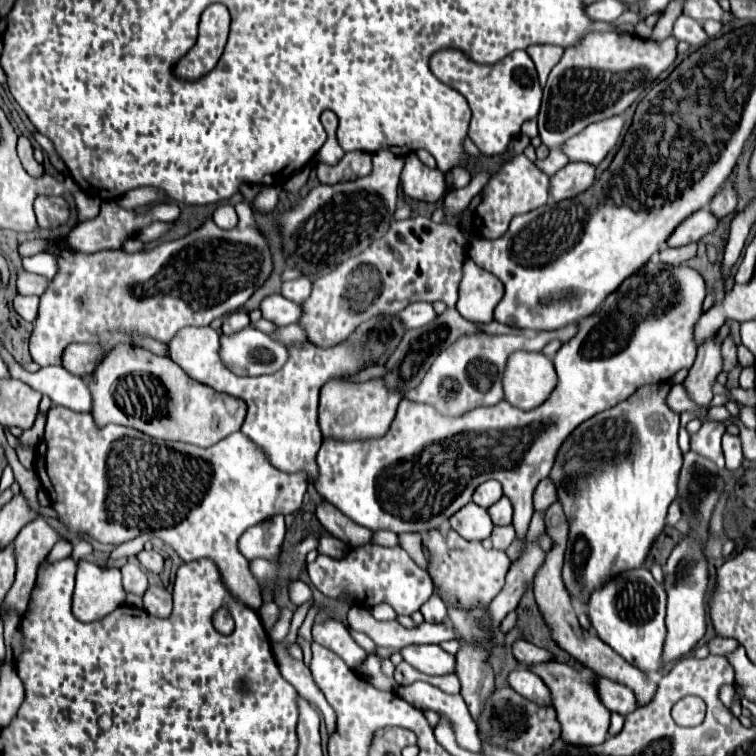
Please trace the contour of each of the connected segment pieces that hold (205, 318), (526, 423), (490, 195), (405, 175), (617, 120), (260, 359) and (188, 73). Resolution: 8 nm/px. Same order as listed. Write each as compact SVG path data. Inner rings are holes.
M238 206L238 218L240 218L238 226L234 230L228 230L226 236L212 236L212 252L210 252L212 220L204 222L202 228L190 232L180 240L162 242L152 250L144 250L138 254L128 254L124 250L82 254L68 246L66 236L48 240L46 252L56 258L58 272L52 278L48 290L40 296L40 310L30 336L32 360L40 366L60 364L62 350L76 340L96 340L106 352L110 352L116 344L128 342L124 330L146 334L160 342L170 342L174 334L184 326L208 326L212 320L242 306L254 294L254 290L260 288L270 276L272 260L266 240L260 236L254 224L254 212L250 208ZM82 300L92 300L92 302L88 306L80 306Z
M646 264L634 276L626 278L616 292L612 292L598 312L584 318L578 326L578 334L562 344L560 352L554 356L554 368L558 374L558 384L550 398L534 410L522 412L510 406L506 400L496 406L476 408L460 418L446 418L436 408L428 404L416 404L402 398L398 414L390 430L376 440L354 440L336 442L324 440L316 456L318 478L314 482L316 492L334 504L346 518L364 526L372 532L392 530L400 532L426 532L438 528L454 512L472 500L474 488L486 480L498 480L502 484L504 496L514 506L514 528L516 536L524 538L532 510L532 494L542 478L550 474L554 456L568 434L580 426L584 420L598 412L604 412L618 402L630 398L640 386L668 382L678 370L692 368L696 360L694 344L694 324L702 314L702 302L706 296L706 286L702 276L686 266L668 264Z
M518 154L514 160L504 162L502 168L496 174L492 174L492 178L482 190L482 202L476 206L476 214L472 222L474 234L482 234L486 238L502 236L516 214L526 214L546 204L550 196L548 186L550 186L550 176L540 172L524 154Z
M416 154L404 156L404 170L400 174L400 184L406 196L422 202L438 202L446 192L444 174L436 168L430 170L416 158Z
M612 116L608 120L594 122L588 128L584 128L580 134L564 142L562 150L564 154L568 154L570 162L588 162L596 166L616 146L622 126L624 126L622 116Z
M248 326L234 334L222 334L220 336L220 358L228 370L232 370L236 376L260 376L260 374L274 374L284 366L288 360L288 350L280 342L274 342L268 334Z
M212 4L200 18L200 34L194 48L178 62L180 78L200 78L210 72L222 56L230 26L230 14L224 4Z

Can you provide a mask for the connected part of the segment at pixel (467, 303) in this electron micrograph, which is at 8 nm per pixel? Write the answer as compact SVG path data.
M472 260L464 262L456 310L476 322L490 322L496 304L502 298L502 284L494 274L488 274Z

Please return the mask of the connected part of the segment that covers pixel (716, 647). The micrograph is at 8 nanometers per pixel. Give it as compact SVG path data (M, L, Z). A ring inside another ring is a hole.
M716 636L716 638L712 638L712 640L708 642L710 654L728 654L728 652L732 652L736 646L738 646L736 640L732 640L732 638L722 638L722 636Z

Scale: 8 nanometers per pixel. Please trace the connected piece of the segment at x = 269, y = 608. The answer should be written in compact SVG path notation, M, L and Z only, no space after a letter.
M272 602L272 604L264 604L264 606L258 610L258 614L260 614L260 620L264 622L264 628L270 630L270 628L274 626L276 618L278 618L278 606L276 606L274 602Z

